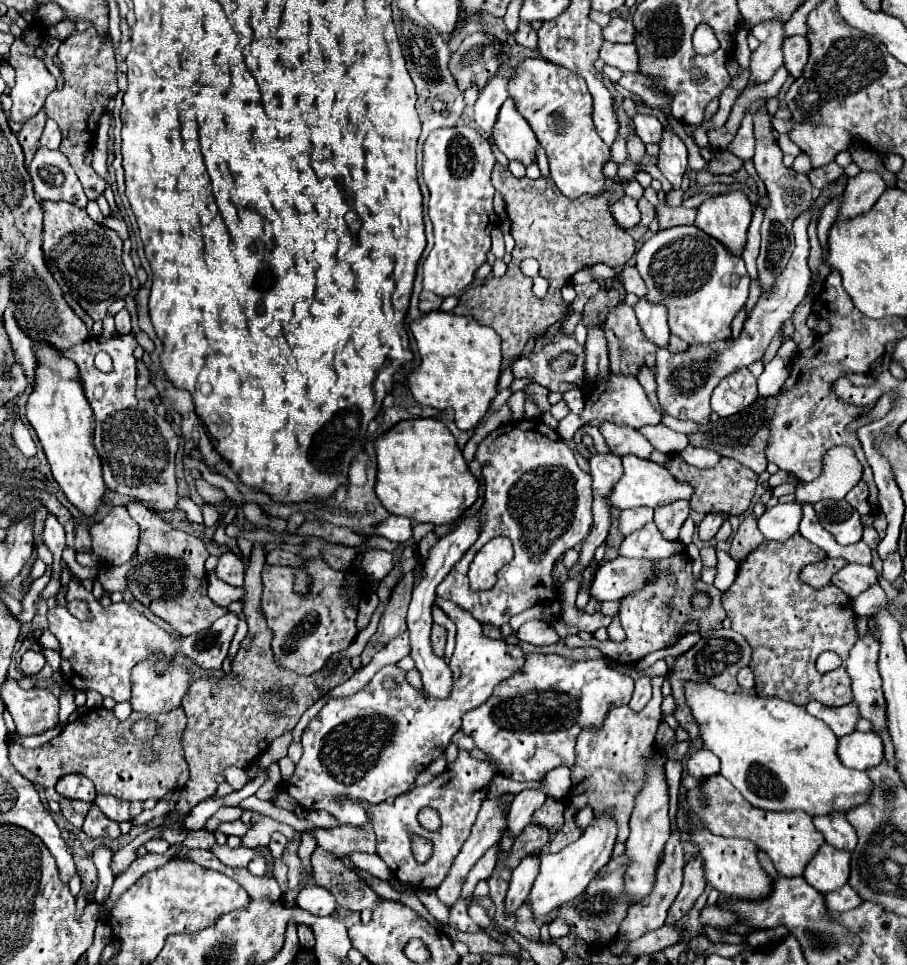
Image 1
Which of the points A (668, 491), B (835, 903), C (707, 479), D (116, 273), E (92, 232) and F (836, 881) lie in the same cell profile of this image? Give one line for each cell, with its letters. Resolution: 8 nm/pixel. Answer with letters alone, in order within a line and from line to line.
A
B
C
D E
F

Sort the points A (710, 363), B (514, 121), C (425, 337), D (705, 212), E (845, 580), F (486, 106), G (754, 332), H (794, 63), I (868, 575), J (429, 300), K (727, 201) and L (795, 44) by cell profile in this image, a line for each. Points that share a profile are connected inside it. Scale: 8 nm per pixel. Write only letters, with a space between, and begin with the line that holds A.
A G
B
C
D K
E I
F
H L
J

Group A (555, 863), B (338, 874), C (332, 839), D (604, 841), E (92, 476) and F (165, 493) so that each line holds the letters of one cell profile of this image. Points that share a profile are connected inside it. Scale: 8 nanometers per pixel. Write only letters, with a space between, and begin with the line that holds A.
A D
B
C
E
F

